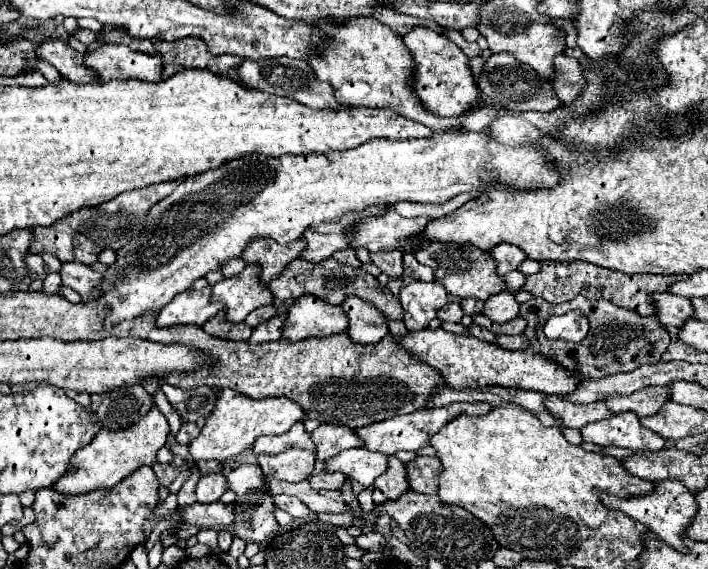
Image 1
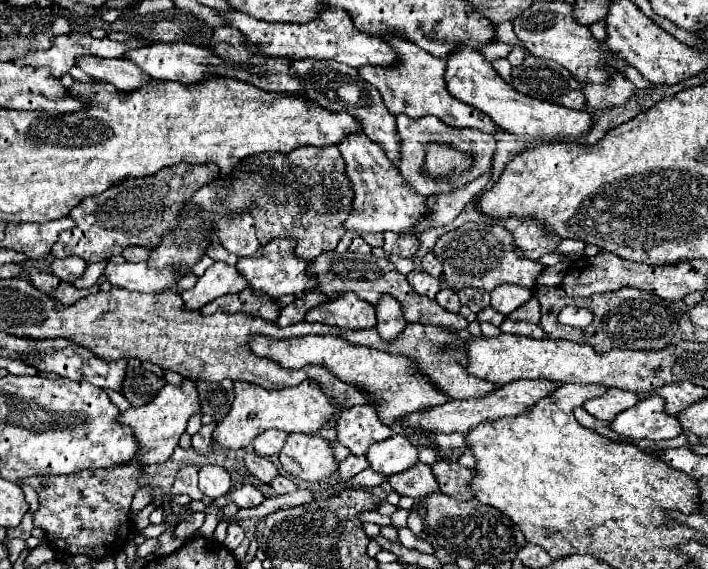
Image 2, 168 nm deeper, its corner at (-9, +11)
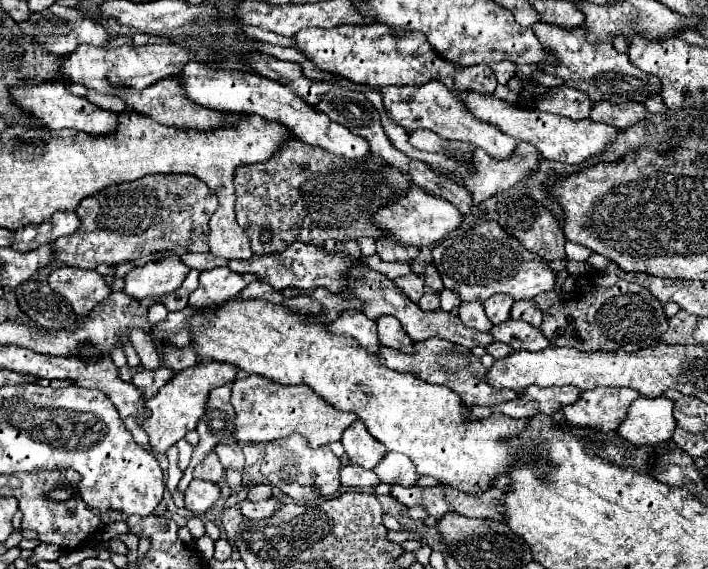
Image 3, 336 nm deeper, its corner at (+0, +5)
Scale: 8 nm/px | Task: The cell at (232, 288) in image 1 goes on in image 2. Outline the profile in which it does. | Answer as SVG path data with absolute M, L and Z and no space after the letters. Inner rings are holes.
M274 239L266 245L262 245L252 257L240 257L236 263L236 269L248 279L250 287L254 291L262 291L268 297L282 297L282 295L302 295L306 291L316 289L318 281L314 281L314 277L308 275L308 261L302 261L294 255L294 241L290 239Z

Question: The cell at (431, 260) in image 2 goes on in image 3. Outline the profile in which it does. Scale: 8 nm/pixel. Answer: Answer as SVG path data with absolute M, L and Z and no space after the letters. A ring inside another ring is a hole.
M429 263L429 265L425 265L423 279L425 279L425 283L427 283L433 291L437 291L437 293L441 293L441 291L443 291L443 281L441 281L441 277L439 277L437 269L435 269L431 263Z

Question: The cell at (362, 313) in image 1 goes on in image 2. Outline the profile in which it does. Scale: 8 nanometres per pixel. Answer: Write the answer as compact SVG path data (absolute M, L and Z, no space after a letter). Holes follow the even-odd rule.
M384 295L380 299L380 303L376 305L376 315L378 315L376 329L378 329L380 337L386 339L386 341L398 337L402 333L402 329L406 327L406 319L402 315L402 307L390 295Z

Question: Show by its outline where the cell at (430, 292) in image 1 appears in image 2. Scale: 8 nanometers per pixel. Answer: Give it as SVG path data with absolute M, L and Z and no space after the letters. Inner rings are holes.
M412 271L408 275L408 283L412 285L412 289L418 293L418 295L424 295L428 299L434 299L436 293L440 291L440 281L432 275L428 275L426 271Z

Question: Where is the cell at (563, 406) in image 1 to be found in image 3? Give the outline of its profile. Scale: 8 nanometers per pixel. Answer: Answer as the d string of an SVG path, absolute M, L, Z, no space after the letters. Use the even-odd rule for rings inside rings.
M599 387L581 393L575 403L562 409L565 419L575 427L591 427L597 431L615 431L625 419L631 401L639 395L633 389Z

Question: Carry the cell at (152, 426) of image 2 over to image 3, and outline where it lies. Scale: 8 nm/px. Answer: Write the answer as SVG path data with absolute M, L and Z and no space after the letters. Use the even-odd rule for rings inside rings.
M207 361L197 367L189 367L181 373L177 373L173 379L167 381L161 391L145 401L145 411L147 417L137 417L137 423L147 431L151 439L151 449L155 453L165 453L171 445L175 445L179 439L185 437L187 431L193 431L197 427L197 419L201 419L205 411L205 399L213 387L233 383L237 377L239 369L227 363L217 363L217 361Z

